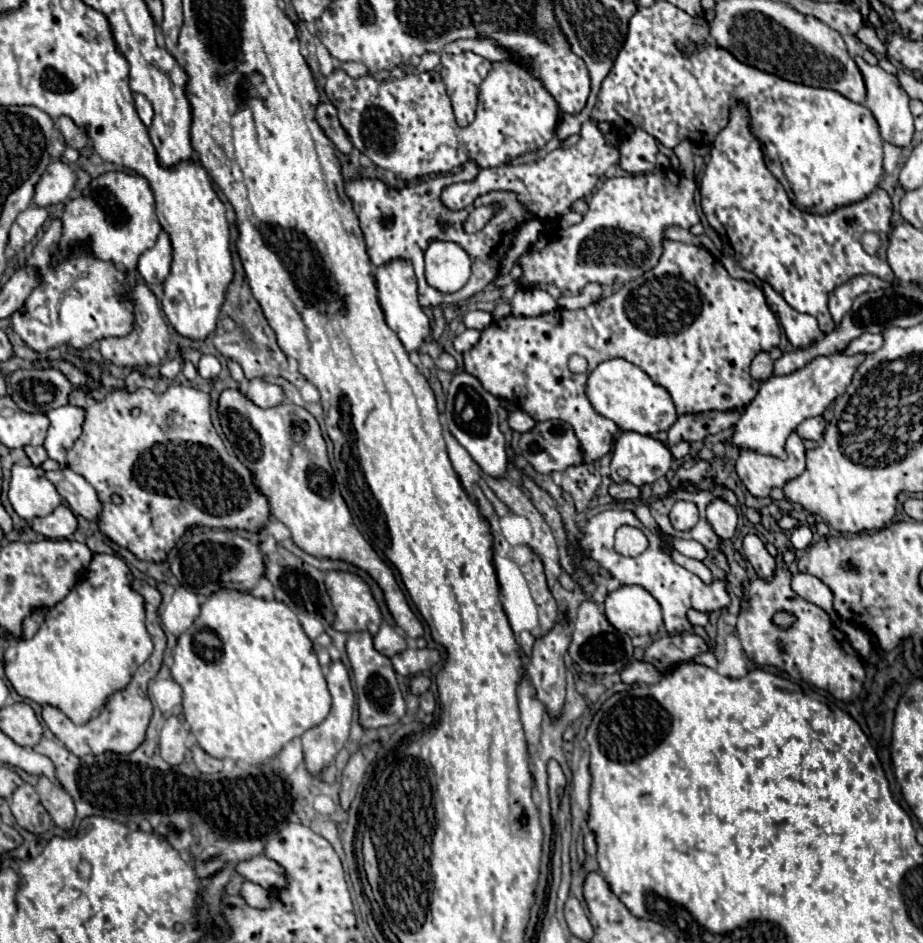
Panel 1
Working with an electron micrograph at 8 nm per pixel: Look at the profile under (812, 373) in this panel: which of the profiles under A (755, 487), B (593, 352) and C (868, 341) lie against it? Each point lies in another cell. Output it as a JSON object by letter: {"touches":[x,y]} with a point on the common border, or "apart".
{"A":{"touches":[769,454]},"B":{"touches":[754,397]},"C":{"touches":[856,353]}}

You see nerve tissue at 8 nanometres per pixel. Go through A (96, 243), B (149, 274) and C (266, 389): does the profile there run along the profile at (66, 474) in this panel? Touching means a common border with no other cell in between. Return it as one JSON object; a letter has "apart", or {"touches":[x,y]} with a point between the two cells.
{"A":"apart","B":"apart","C":"apart"}

